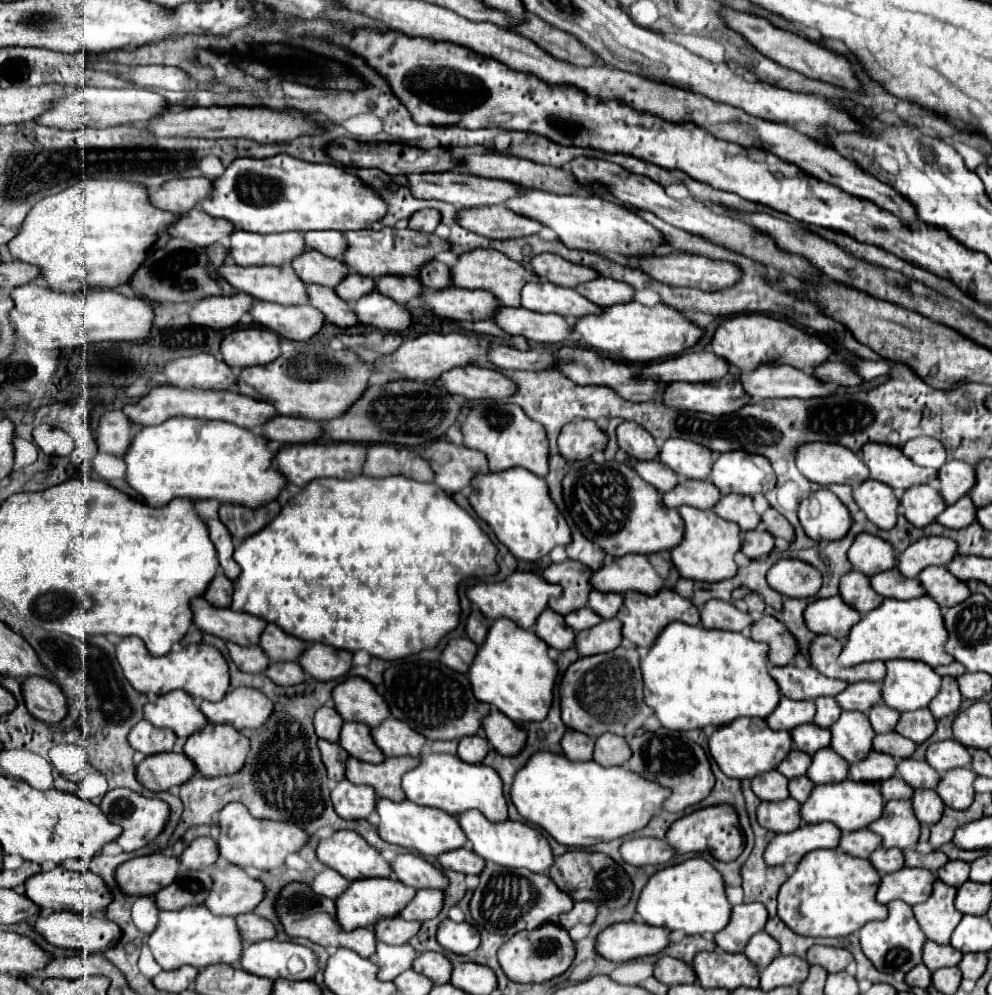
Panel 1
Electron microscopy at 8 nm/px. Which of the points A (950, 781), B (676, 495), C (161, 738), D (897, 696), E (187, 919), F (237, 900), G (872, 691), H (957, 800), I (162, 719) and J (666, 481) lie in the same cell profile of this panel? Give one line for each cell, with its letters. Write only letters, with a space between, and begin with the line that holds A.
A H
B
C
D
E
F
G
I
J

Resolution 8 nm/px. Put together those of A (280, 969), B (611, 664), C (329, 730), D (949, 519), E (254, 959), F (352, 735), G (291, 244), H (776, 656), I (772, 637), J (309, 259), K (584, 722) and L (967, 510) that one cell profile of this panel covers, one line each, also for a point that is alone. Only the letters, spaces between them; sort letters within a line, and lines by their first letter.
A E
B K
C
D L
F
G
H I
J

